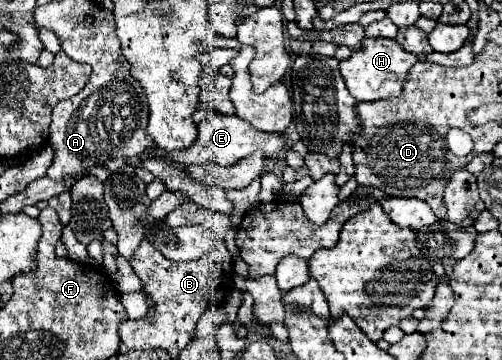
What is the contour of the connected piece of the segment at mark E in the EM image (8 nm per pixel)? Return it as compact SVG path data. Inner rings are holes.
M213 113L211 117L203 119L197 125L197 141L191 145L191 149L185 149L183 153L175 153L175 161L183 165L201 165L201 163L233 165L253 151L261 151L265 155L281 155L287 151L287 137L283 133L257 131L253 125L239 119L237 115Z

